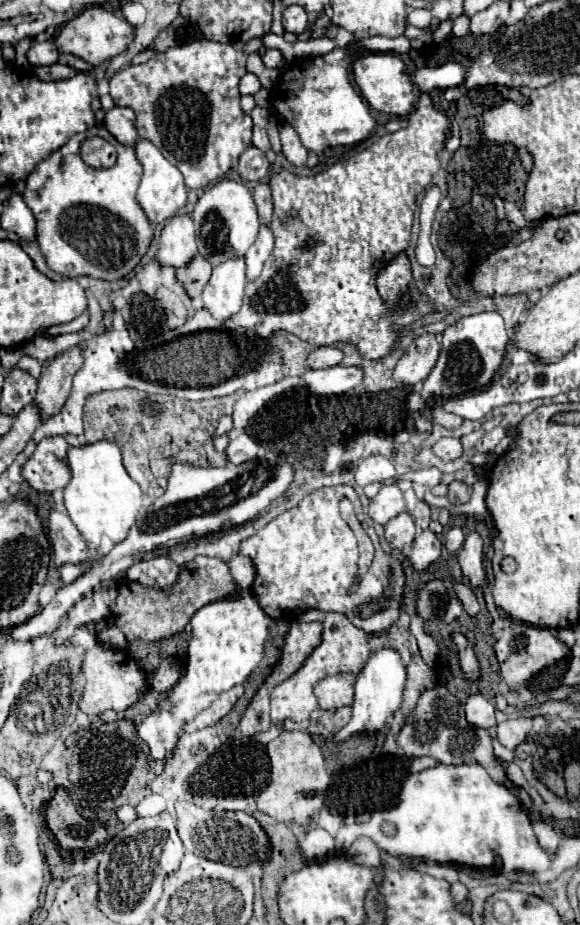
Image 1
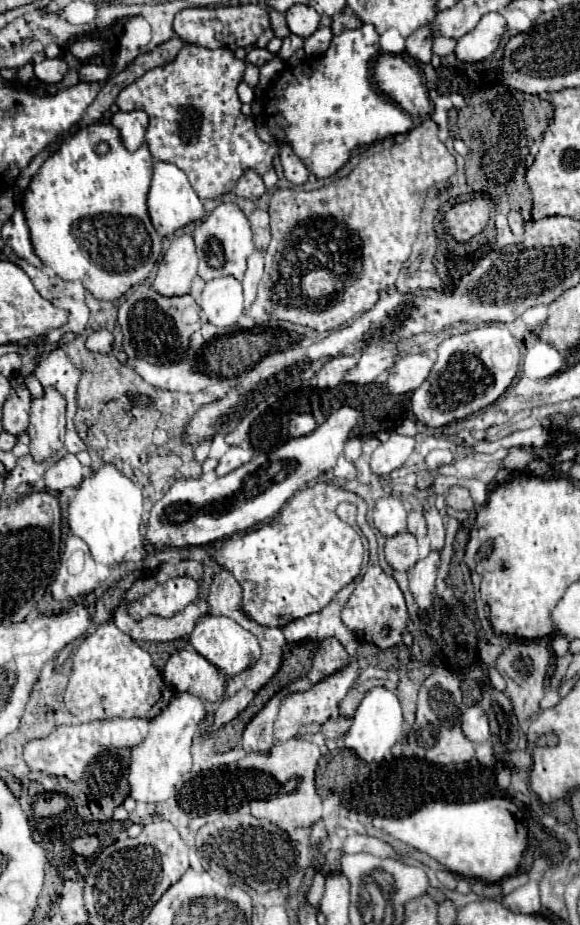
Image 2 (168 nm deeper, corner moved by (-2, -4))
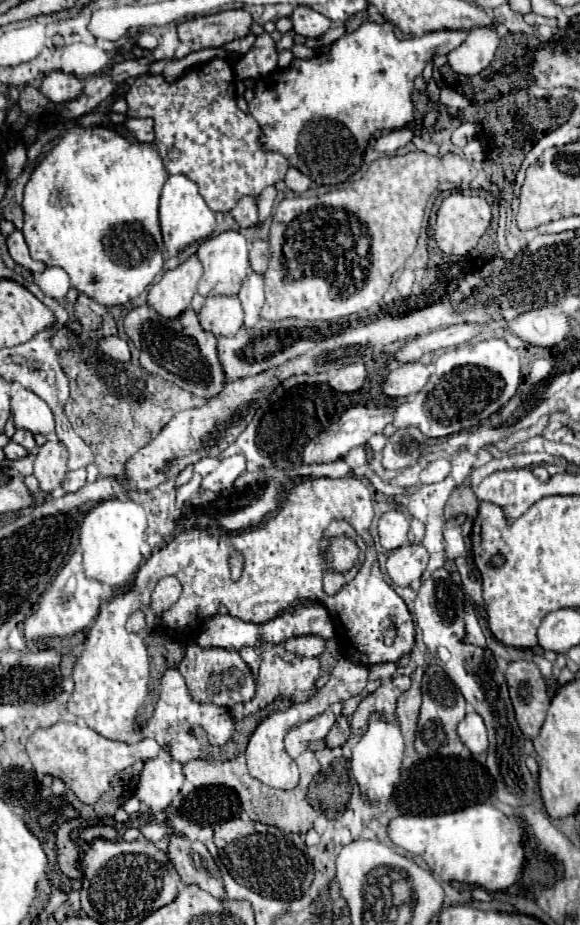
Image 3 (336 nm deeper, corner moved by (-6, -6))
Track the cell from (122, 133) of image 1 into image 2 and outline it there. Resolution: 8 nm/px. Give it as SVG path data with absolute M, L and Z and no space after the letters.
M142 110L134 112L116 112L112 116L112 124L120 130L122 140L126 142L128 150L136 150L144 144L144 132L148 126L148 114Z

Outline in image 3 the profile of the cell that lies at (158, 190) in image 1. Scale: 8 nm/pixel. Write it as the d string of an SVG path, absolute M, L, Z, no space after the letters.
M184 174L168 176L168 180L162 188L162 194L160 194L160 228L162 228L162 236L164 236L164 246L166 246L170 256L178 254L180 250L184 250L188 244L192 244L196 240L208 238L216 228L214 212L208 208L208 204L200 196L196 182L192 182Z

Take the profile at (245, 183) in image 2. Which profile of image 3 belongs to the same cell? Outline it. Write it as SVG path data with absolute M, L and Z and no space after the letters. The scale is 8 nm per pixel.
M244 196L238 200L236 208L232 210L232 216L240 226L256 226L258 224L258 200L254 196Z

